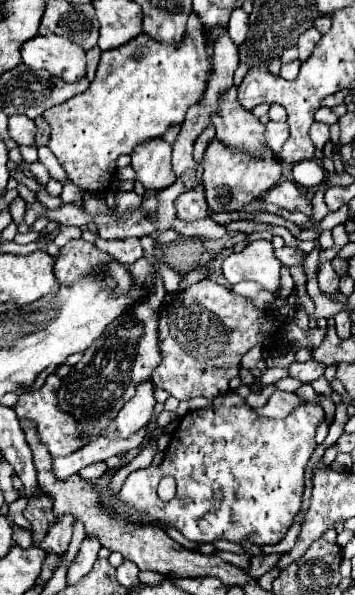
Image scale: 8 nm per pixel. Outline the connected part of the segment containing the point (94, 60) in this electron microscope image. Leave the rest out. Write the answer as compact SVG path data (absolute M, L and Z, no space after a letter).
M97 45L88 50L88 52L86 52L86 66L87 66L86 77L90 82L92 82L92 80L94 80L95 78L95 73L101 54L102 51Z

